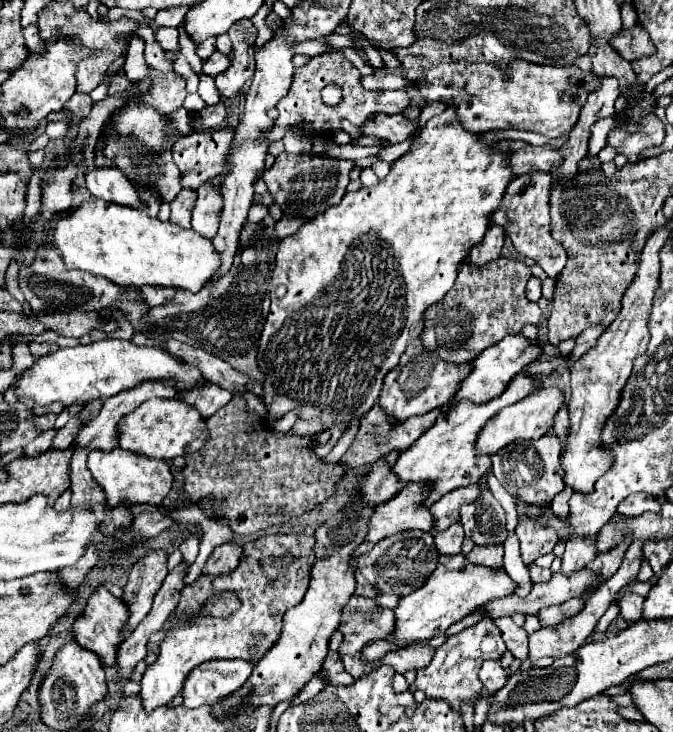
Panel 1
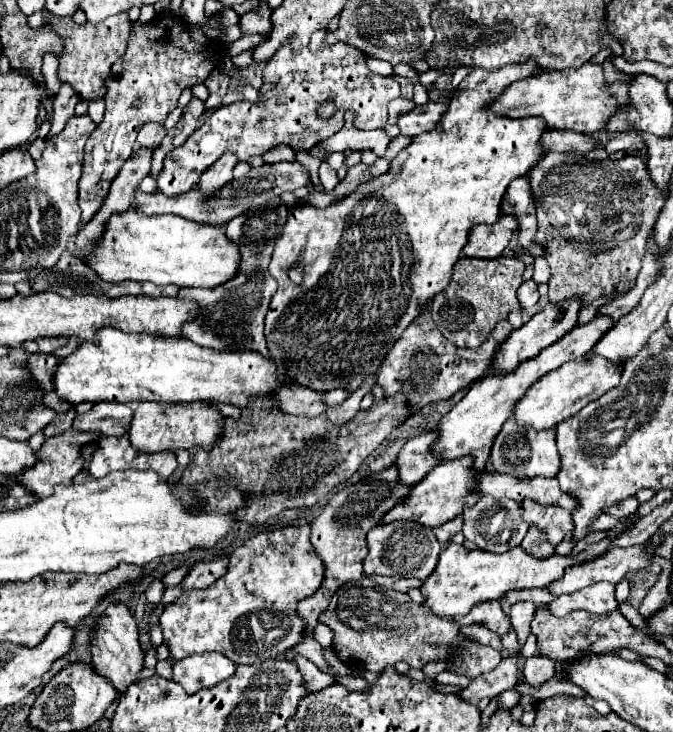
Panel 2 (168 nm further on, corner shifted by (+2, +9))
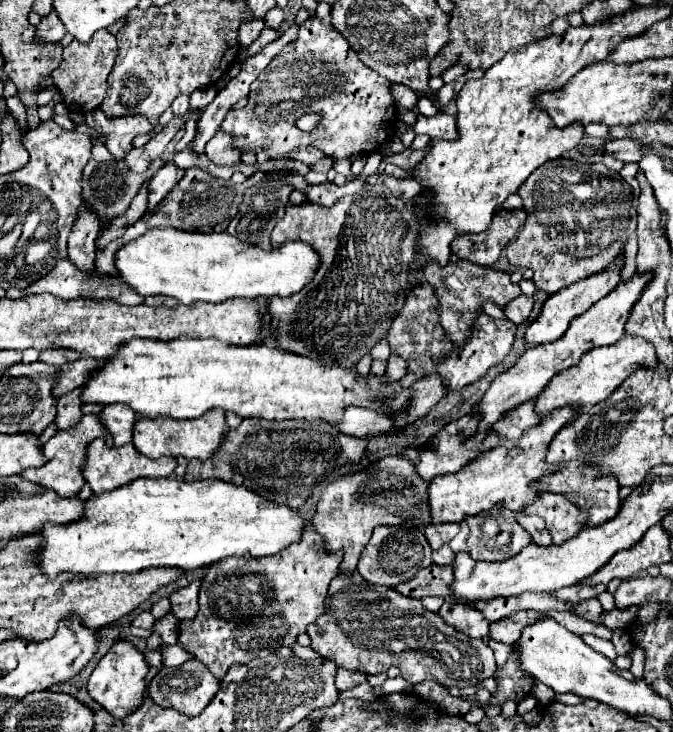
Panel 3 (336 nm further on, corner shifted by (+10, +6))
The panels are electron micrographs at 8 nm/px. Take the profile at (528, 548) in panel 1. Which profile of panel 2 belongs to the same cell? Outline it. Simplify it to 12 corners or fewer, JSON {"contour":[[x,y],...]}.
{"contour":[[523,501],[523,519],[557,545],[573,531],[567,509]]}

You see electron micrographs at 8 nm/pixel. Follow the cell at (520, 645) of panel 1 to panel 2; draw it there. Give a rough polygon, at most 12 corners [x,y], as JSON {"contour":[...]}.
{"contour":[[499,601],[473,605],[461,627],[485,623],[493,633],[505,635],[511,619],[505,617]]}

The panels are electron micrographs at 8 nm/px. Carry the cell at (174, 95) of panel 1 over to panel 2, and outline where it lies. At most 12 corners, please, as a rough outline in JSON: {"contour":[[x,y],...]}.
{"contour":[[173,13],[131,25],[79,179],[93,219],[143,123],[223,59]]}

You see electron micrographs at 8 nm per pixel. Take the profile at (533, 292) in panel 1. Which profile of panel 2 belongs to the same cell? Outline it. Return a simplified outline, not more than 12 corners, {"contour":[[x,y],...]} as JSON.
{"contour":[[533,279],[517,291],[521,309],[535,307],[539,301],[537,283]]}

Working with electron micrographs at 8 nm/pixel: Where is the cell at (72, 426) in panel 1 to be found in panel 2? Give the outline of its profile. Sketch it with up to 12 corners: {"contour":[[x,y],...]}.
{"contour":[[95,403],[75,429],[123,437],[133,419],[125,403]]}

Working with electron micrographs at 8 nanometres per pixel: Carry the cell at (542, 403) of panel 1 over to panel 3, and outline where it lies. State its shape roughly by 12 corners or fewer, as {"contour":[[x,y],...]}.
{"contour":[[623,336],[589,350],[535,398],[535,414],[583,412],[655,368],[653,344]]}

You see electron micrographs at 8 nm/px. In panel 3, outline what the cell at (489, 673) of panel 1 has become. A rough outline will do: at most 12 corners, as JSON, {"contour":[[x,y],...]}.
{"contour":[[357,572],[331,580],[311,648],[337,666],[467,688],[483,640]]}

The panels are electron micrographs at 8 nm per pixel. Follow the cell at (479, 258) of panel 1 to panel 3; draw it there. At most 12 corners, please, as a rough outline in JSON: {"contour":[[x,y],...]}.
{"contour":[[498,209],[479,234],[453,240],[459,260],[491,266],[525,222],[525,210]]}

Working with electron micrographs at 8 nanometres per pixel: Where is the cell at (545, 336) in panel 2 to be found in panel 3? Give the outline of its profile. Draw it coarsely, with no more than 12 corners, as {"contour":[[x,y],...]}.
{"contour":[[619,264],[553,296],[525,330],[525,346],[559,340],[569,322],[619,284]]}

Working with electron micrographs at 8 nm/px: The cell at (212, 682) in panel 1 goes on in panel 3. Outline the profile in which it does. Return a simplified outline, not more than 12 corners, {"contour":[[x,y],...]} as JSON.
{"contour":[[205,664],[163,666],[149,684],[161,706],[197,716],[221,688]]}

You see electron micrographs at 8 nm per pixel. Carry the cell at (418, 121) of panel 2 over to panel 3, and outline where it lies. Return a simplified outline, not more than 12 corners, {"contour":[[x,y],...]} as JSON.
{"contour":[[447,112],[427,118],[417,114],[415,134],[455,140],[457,122]]}

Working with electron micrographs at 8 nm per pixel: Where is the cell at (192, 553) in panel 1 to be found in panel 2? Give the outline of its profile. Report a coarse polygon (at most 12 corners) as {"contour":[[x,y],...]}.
{"contour":[[185,567],[173,569],[163,577],[163,587],[175,587],[187,575]]}

